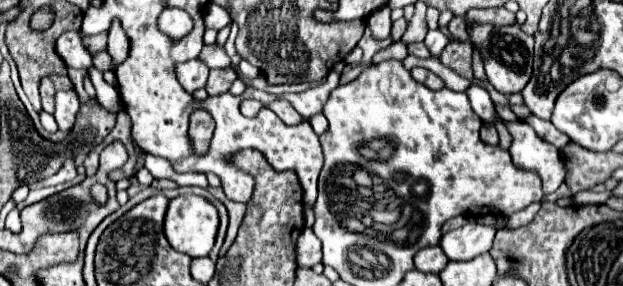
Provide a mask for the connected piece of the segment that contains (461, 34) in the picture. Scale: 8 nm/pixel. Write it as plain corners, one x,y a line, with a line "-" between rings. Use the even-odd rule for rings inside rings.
462,16
452,18
452,20
450,20
450,24
448,24
448,28
450,28
452,36
456,36
458,40
470,40
470,38
468,38
468,34
466,34
466,20
464,20

